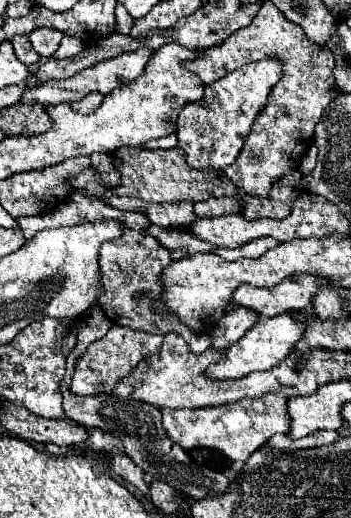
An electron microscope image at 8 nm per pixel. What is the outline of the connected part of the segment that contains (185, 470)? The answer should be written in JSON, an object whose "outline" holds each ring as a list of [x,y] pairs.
{"outline":[[[91,310],[91,314],[85,318],[87,326],[79,332],[77,336],[77,346],[73,348],[73,352],[67,356],[67,374],[61,380],[61,394],[63,394],[63,408],[65,408],[65,416],[77,424],[85,424],[87,428],[99,428],[103,432],[111,432],[113,436],[117,436],[123,446],[125,446],[125,454],[147,474],[155,476],[157,480],[171,484],[177,492],[181,492],[183,496],[187,496],[189,500],[201,500],[205,496],[215,496],[215,494],[223,494],[229,486],[229,478],[223,472],[211,470],[207,466],[199,466],[187,460],[187,452],[179,448],[179,444],[175,444],[173,440],[169,440],[169,436],[165,434],[163,426],[161,426],[161,412],[159,408],[145,404],[145,402],[137,402],[137,400],[125,400],[125,398],[117,398],[111,394],[93,394],[93,396],[77,396],[69,392],[69,384],[71,384],[71,374],[73,374],[73,366],[75,360],[79,358],[79,354],[85,352],[85,348],[97,340],[103,338],[105,332],[113,326],[109,322],[109,318],[101,312],[101,310]]]}

